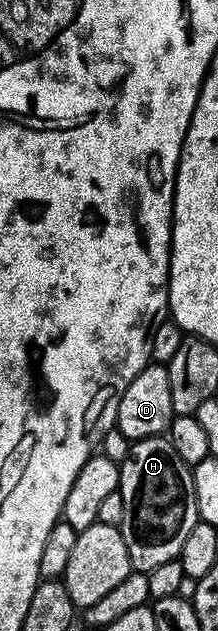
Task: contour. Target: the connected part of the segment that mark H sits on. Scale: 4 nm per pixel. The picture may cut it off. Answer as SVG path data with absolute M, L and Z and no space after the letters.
M166 435L134 441L129 454L119 465L119 493L125 502L125 518L121 531L125 538L125 550L129 550L134 571L149 573L164 562L179 558L181 546L185 546L185 537L200 519L191 470L192 465L186 464L181 454L177 454L173 442Z

